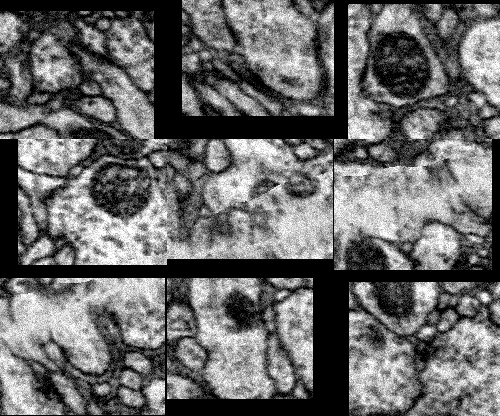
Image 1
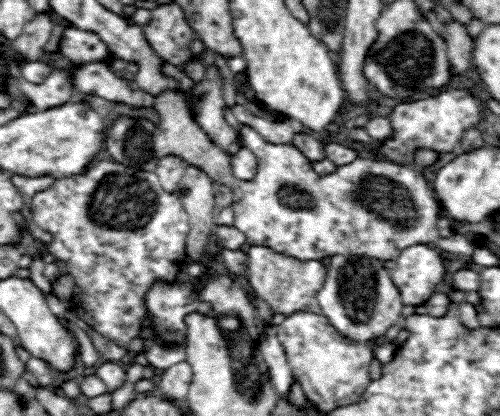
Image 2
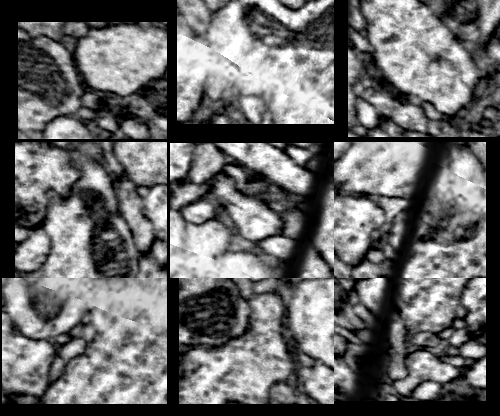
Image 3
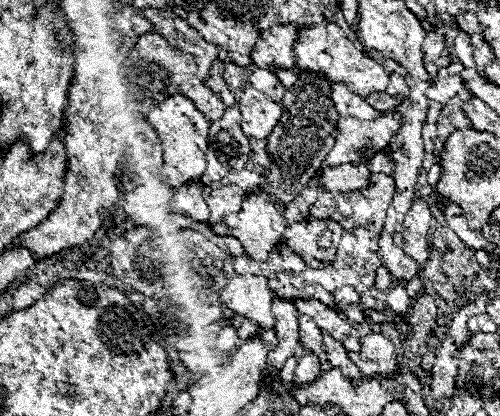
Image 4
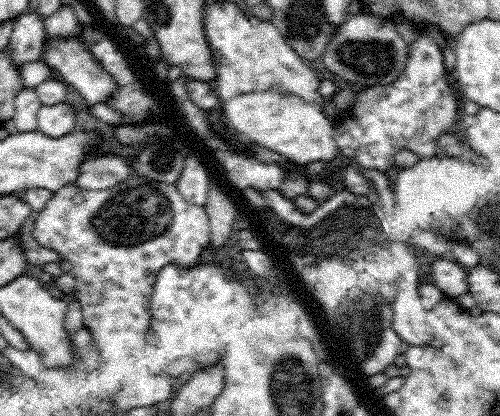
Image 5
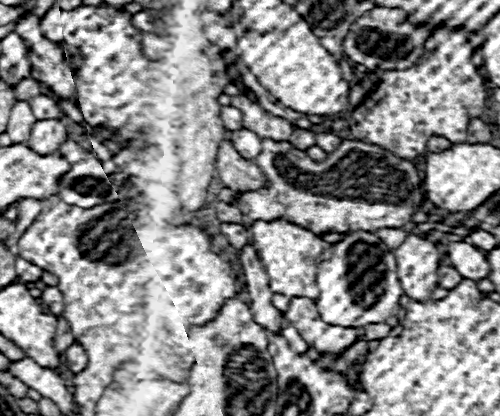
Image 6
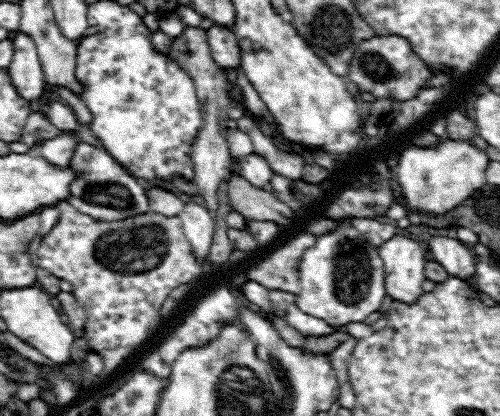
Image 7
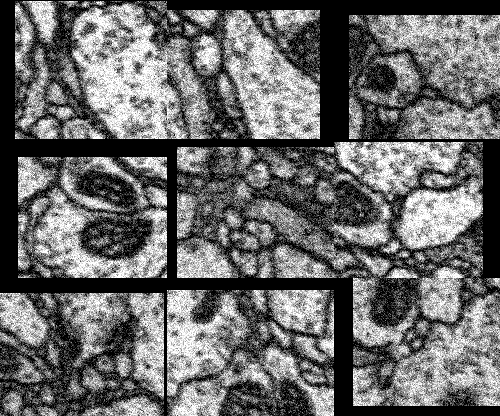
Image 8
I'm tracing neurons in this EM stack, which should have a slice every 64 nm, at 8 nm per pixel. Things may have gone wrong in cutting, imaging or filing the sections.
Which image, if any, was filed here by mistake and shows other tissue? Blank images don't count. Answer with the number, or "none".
4

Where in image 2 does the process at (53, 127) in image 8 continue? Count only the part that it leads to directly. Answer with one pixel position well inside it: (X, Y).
(57, 90)

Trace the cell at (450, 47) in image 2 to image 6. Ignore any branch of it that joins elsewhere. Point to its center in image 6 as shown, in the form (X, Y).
(439, 97)

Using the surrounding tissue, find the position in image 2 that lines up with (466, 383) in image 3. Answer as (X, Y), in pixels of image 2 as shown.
(153, 397)

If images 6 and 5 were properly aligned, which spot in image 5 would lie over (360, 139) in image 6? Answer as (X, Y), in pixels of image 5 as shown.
(350, 191)

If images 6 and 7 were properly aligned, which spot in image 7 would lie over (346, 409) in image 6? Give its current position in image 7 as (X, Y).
(329, 404)

